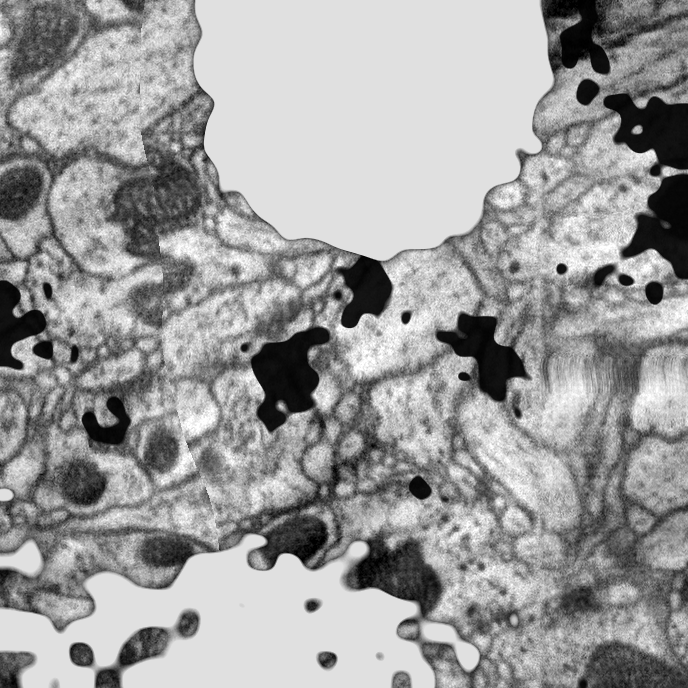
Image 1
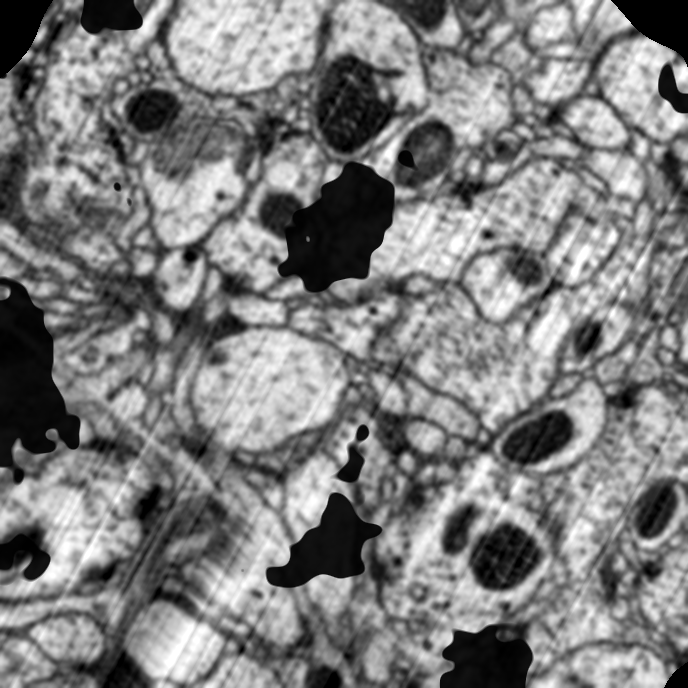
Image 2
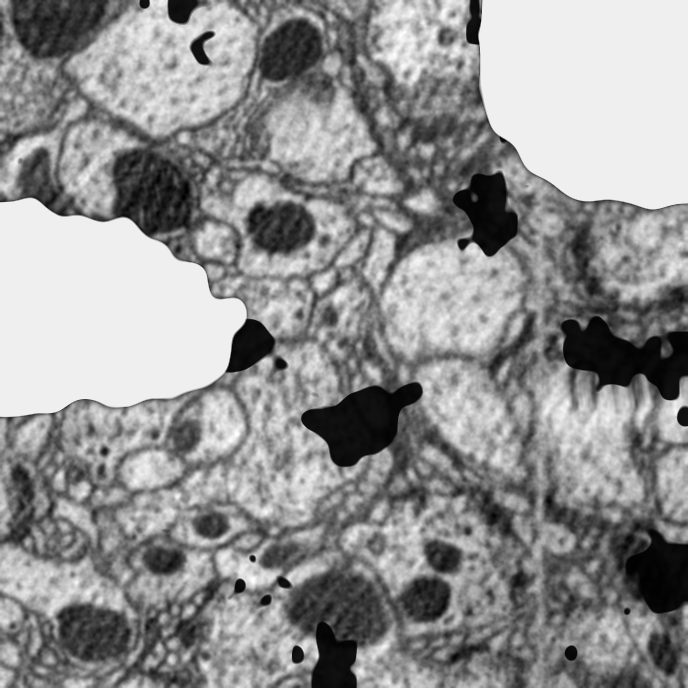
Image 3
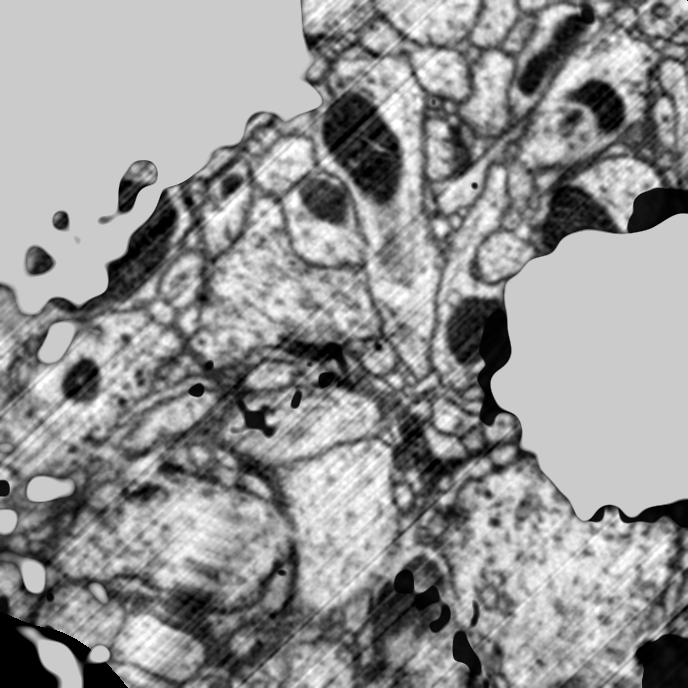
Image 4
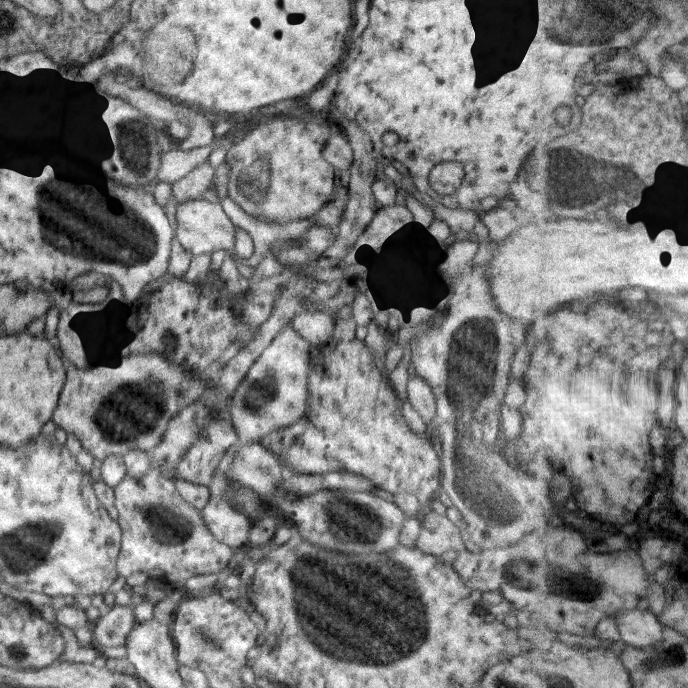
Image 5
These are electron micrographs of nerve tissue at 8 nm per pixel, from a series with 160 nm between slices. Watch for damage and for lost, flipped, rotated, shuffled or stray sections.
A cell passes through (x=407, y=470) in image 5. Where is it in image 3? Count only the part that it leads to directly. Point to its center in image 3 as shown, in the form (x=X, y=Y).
(x=305, y=439)

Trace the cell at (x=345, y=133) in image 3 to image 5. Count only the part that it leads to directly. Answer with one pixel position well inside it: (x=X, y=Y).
(x=278, y=171)

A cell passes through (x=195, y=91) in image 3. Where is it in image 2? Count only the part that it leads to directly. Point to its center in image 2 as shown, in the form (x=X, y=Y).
(x=245, y=21)

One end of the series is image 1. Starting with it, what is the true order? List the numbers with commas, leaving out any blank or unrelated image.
1, 2, 3, 4, 5

